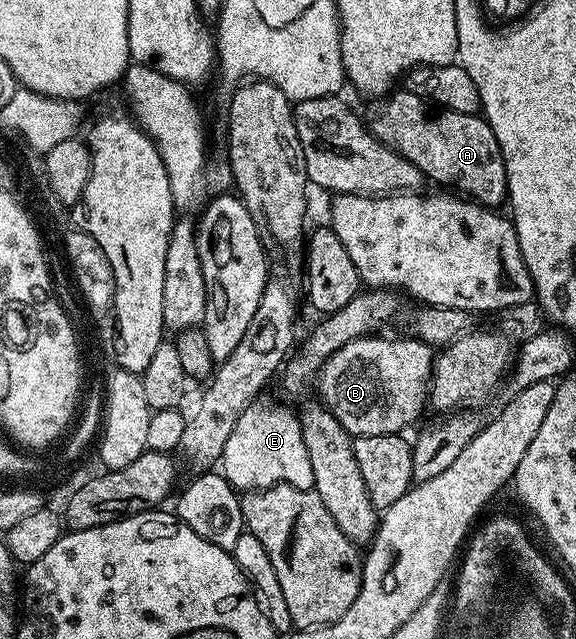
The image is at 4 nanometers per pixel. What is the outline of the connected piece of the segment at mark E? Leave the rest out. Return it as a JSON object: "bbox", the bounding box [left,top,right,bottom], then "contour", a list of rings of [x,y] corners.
{"bbox":[218,398,314,490],"contour":[[[257,398],[248,404],[234,430],[230,430],[230,438],[226,438],[226,446],[218,461],[222,475],[237,490],[273,488],[276,484],[312,488],[314,470],[310,467],[310,454],[306,454],[299,415],[264,399]]]}

